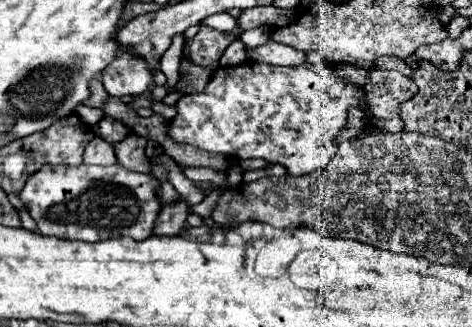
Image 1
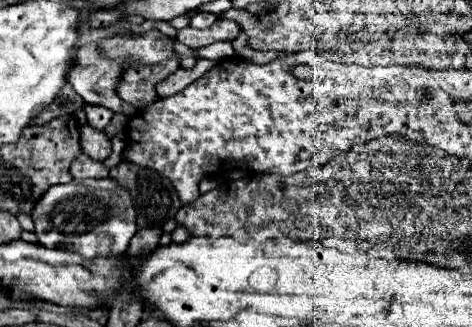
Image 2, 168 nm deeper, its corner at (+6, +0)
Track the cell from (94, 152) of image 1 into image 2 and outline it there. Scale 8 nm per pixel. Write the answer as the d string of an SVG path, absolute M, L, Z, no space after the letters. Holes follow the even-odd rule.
M80 154L70 166L70 174L76 180L82 180L82 178L106 178L108 176L108 168L104 166L104 162L88 158L86 154Z

